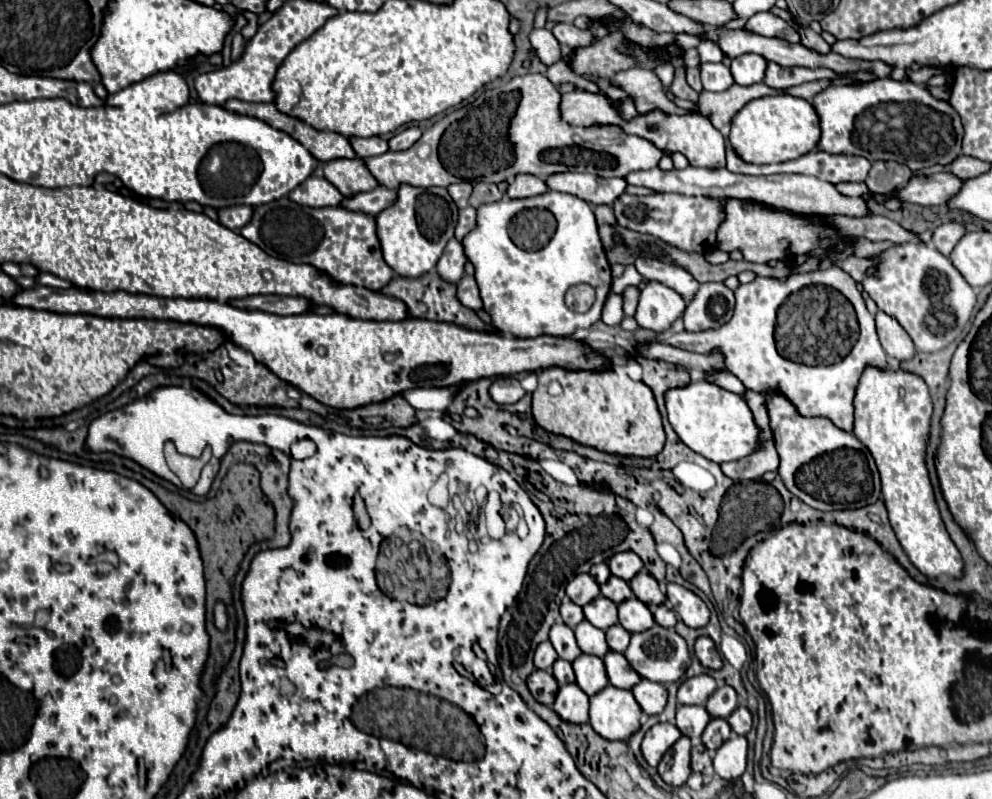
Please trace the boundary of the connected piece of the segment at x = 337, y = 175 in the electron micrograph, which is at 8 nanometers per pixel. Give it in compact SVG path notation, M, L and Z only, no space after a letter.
M360 158L332 160L330 164L324 164L324 176L340 190L344 198L374 190L378 186L374 176L366 172L366 166L362 164Z

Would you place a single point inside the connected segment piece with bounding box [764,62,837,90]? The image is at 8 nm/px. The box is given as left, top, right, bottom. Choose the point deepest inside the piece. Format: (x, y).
(777, 76)

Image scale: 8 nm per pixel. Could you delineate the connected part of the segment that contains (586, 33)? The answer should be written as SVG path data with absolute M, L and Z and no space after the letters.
M556 24L552 28L552 34L562 46L566 46L570 50L588 46L588 44L592 44L592 38L594 38L590 30L580 30L574 24Z

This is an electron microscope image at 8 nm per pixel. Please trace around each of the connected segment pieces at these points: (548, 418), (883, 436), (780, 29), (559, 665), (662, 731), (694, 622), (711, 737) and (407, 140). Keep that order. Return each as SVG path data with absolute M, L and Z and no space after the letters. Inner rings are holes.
M546 368L538 374L538 388L532 394L532 416L540 428L566 436L582 446L608 454L652 458L664 448L662 416L652 390L644 382L632 380L624 368L604 372L568 372ZM550 382L560 382L562 394L548 394Z
M866 368L856 390L854 408L854 434L876 460L890 526L906 556L926 578L938 578L942 574L962 578L964 562L944 528L924 462L932 416L932 400L926 382L904 370Z
M758 12L758 16L752 16L744 28L750 28L750 32L758 32L762 36L788 40L792 44L800 43L798 30L794 30L786 20L772 12Z
M556 660L554 662L554 678L556 682L562 686L562 684L568 684L568 682L574 682L574 670L572 670L572 664L566 662L566 660Z
M658 722L654 724L646 734L644 734L644 740L642 740L642 756L646 758L646 762L650 766L658 766L658 762L662 760L664 752L680 738L680 730L674 726L674 724L668 724L668 722Z
M668 584L666 596L668 596L676 616L680 616L686 626L702 628L702 626L708 624L710 610L692 590L678 586L678 584Z
M712 718L706 726L706 730L702 732L702 742L710 752L714 752L730 738L730 734L732 734L730 726L724 718Z
M410 126L390 140L390 150L408 150L420 140L420 136L422 136L422 130L416 126Z

